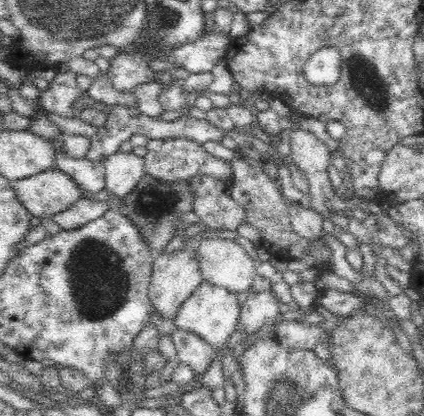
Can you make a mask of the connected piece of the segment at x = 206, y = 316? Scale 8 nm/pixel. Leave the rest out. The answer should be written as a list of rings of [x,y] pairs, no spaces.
[[[201,282],[195,291],[181,304],[174,317],[177,329],[193,333],[204,339],[215,351],[225,345],[227,339],[235,331],[241,311],[242,298],[223,287],[217,287],[209,282]]]

